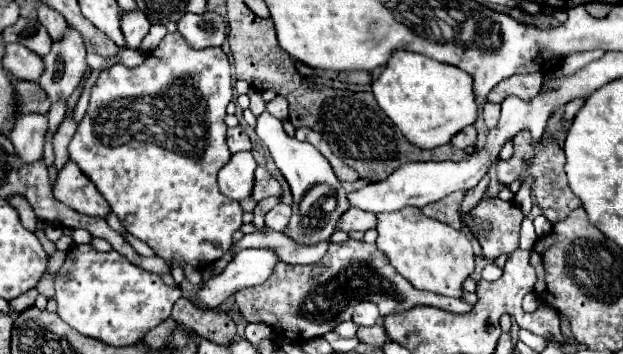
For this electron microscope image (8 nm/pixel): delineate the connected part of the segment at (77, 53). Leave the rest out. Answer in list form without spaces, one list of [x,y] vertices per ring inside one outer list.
[[[74,28],[64,32],[64,40],[52,44],[50,54],[44,56],[44,74],[38,80],[40,88],[46,92],[52,104],[66,102],[76,90],[84,70],[88,68],[84,58],[84,40]]]

